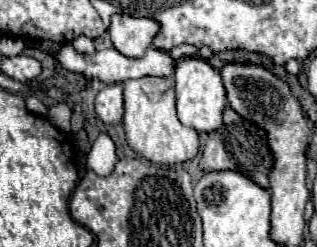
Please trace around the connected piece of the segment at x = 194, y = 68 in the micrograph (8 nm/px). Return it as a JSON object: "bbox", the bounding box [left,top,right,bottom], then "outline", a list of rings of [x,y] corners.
{"bbox":[174,58,226,132],"outline":[[[182,58],[178,62],[174,80],[176,80],[176,108],[180,122],[198,132],[218,130],[222,126],[222,110],[226,108],[226,90],[222,86],[220,74],[202,58]]]}

